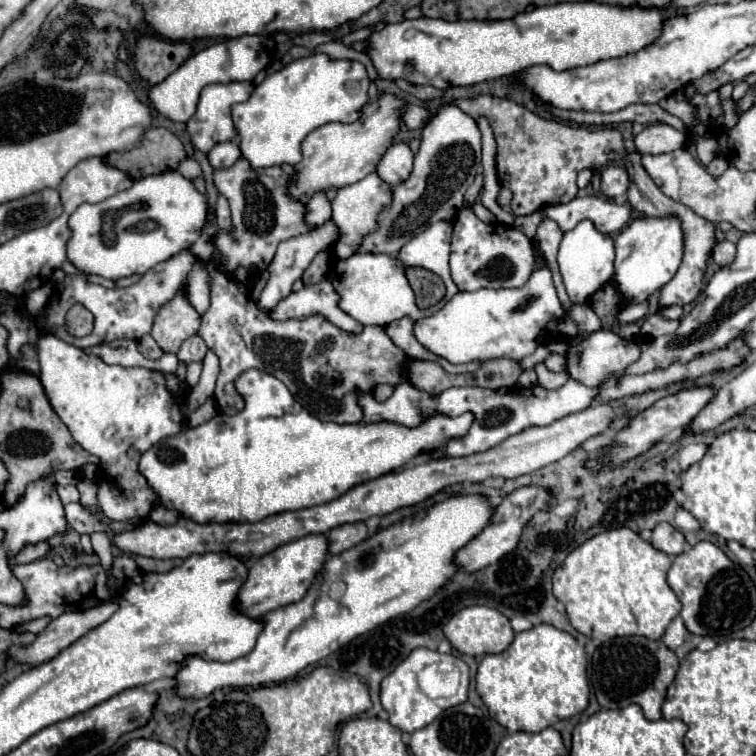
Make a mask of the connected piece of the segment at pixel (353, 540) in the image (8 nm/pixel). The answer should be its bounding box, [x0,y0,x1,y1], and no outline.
[326,523,368,553]

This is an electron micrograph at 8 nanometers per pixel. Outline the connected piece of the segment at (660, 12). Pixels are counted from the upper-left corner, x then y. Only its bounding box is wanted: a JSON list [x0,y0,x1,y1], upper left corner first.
[368,1,666,89]

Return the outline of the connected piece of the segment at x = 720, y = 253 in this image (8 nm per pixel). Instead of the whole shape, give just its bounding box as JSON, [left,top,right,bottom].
[712,241,736,267]

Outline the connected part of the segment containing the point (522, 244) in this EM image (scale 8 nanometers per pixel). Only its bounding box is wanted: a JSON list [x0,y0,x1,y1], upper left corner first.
[450,209,534,291]

